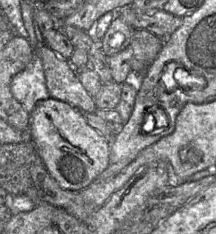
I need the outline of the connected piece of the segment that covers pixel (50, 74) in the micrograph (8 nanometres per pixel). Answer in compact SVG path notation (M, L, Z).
M46 43L34 50L42 60L50 98L67 102L82 112L96 112L95 98L84 88L78 72L70 62L60 57Z

